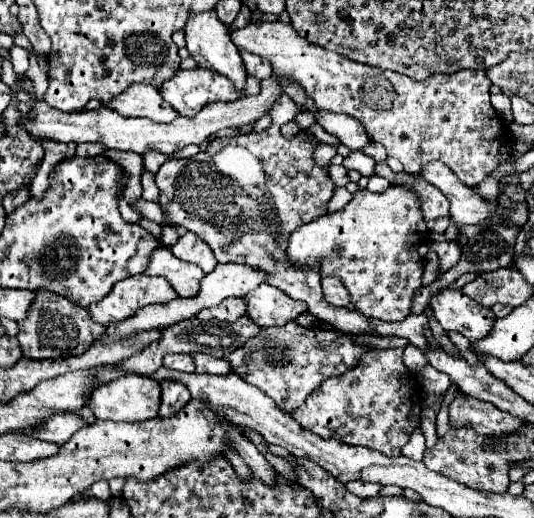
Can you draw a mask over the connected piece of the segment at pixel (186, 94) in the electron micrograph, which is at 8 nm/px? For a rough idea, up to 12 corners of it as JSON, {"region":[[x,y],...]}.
{"region":[[179,69],[157,91],[181,116],[194,117],[211,101],[253,95],[249,77],[237,93],[209,69]]}

